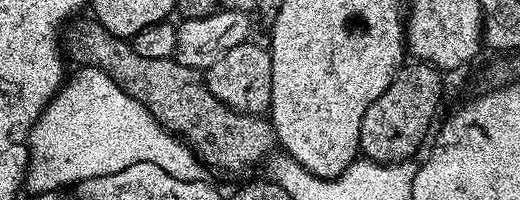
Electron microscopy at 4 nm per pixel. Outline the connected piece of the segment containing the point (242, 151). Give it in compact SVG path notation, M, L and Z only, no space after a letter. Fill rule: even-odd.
M91 17L83 18L67 27L62 42L67 57L71 61L73 58L77 67L96 66L106 72L122 92L138 100L165 128L183 138L205 167L240 174L260 161L261 165L273 153L277 145L276 130L267 117L239 114L210 92L201 71L176 61L175 57L153 60L142 56L134 52L129 39L114 36Z

